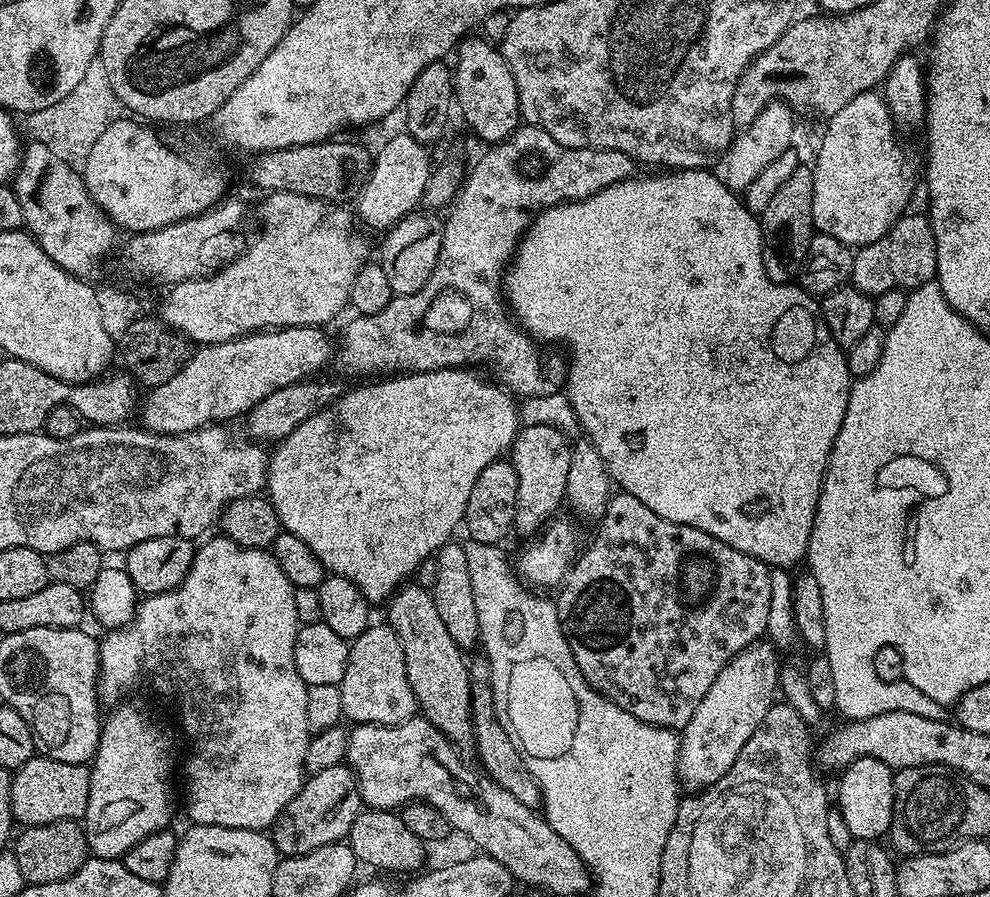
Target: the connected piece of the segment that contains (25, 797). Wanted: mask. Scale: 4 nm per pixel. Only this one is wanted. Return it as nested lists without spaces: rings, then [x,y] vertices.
[[[39,754],[15,769],[10,790],[12,819],[17,825],[49,824],[63,820],[83,821],[90,802],[90,768],[88,764],[54,762]]]

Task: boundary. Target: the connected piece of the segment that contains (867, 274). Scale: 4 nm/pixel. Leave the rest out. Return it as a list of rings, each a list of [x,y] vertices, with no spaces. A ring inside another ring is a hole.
[[[909,211],[900,217],[878,242],[861,244],[854,252],[851,287],[873,298],[886,294],[886,290],[911,290],[919,284],[929,283],[936,275],[936,243],[932,223],[923,211]]]

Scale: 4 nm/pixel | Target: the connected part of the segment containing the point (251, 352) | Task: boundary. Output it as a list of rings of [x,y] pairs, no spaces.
[[[313,326],[311,328],[274,328],[262,332],[251,332],[249,336],[239,336],[230,342],[218,342],[217,344],[205,344],[197,347],[192,353],[190,362],[186,362],[186,366],[182,366],[182,370],[178,370],[178,374],[174,374],[174,378],[170,378],[170,382],[162,382],[162,386],[151,389],[147,393],[148,397],[143,397],[142,407],[139,409],[139,423],[147,428],[150,432],[161,432],[162,434],[186,434],[190,430],[198,430],[206,428],[210,424],[218,424],[221,422],[232,422],[235,416],[251,413],[254,406],[258,406],[258,402],[262,402],[262,398],[266,398],[266,394],[274,394],[274,390],[282,390],[282,386],[290,386],[294,382],[305,378],[312,378],[317,375],[316,371],[323,366],[324,363],[331,361],[334,356],[333,341],[328,341],[328,336],[323,327]]]

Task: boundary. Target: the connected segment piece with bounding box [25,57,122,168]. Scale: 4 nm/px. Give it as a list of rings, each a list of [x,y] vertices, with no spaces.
[[[97,57],[90,62],[85,77],[75,86],[74,90],[43,110],[31,112],[27,115],[26,126],[33,135],[32,138],[39,144],[53,151],[62,162],[75,168],[83,167],[86,158],[90,156],[92,147],[98,142],[99,135],[119,119],[122,112],[120,100],[110,86],[106,66]]]

